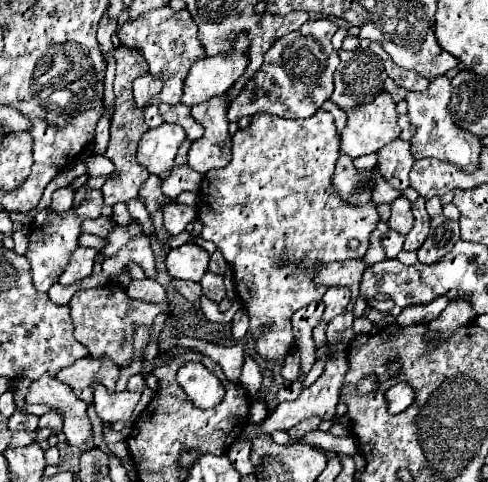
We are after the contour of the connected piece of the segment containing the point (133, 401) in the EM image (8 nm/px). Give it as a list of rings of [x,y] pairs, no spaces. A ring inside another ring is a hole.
[[[96,384],[92,386],[94,392],[94,408],[102,422],[114,424],[114,422],[126,422],[130,420],[136,404],[140,402],[140,394],[134,392],[108,392],[104,386]]]

